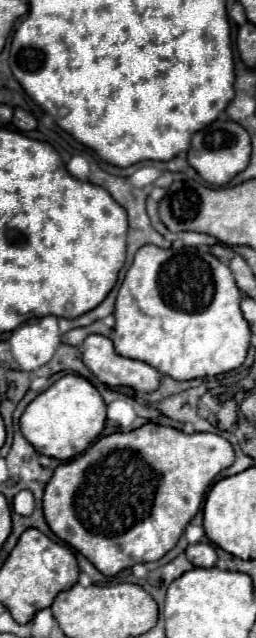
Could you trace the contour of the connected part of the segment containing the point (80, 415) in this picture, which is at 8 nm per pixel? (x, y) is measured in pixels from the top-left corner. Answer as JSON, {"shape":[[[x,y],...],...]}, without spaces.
{"shape":[[[66,374],[28,404],[20,418],[20,430],[40,454],[58,460],[70,460],[82,454],[100,436],[104,422],[106,404],[100,392],[86,378]]]}

